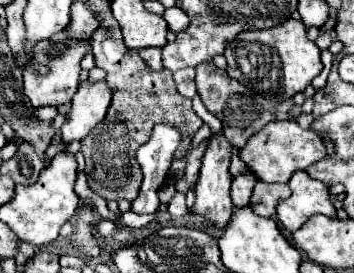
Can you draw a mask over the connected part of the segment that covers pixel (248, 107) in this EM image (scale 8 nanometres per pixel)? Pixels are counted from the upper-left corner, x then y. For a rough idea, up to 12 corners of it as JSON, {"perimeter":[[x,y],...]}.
{"perimeter":[[212,61],[196,67],[204,107],[234,147],[290,119],[294,99],[254,95]]}

